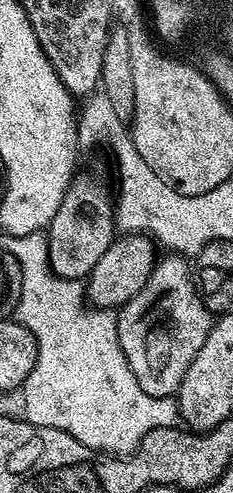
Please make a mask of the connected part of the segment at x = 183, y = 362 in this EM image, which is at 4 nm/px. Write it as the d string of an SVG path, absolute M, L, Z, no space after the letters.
M169 255L155 264L144 287L117 310L120 347L136 375L136 383L153 397L174 397L180 383L196 359L196 351L204 347L212 324L212 315L198 294L192 265L185 256Z

